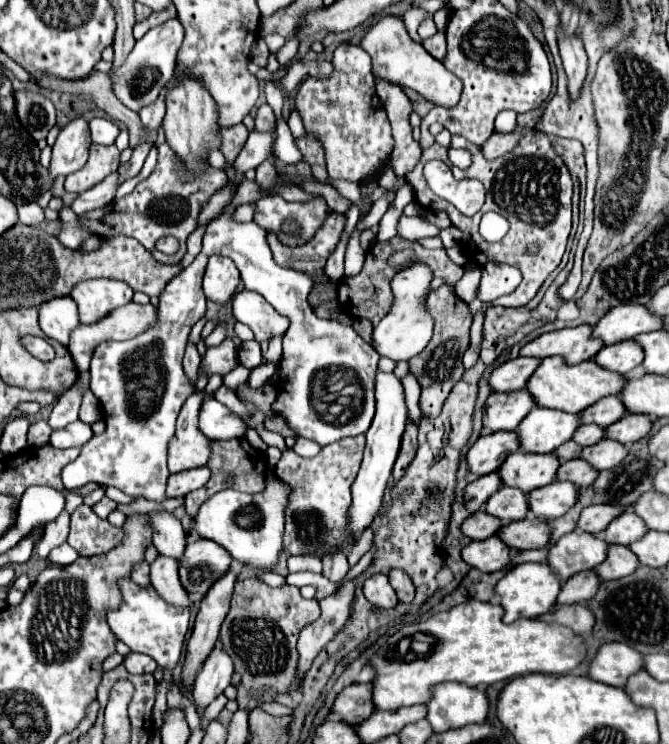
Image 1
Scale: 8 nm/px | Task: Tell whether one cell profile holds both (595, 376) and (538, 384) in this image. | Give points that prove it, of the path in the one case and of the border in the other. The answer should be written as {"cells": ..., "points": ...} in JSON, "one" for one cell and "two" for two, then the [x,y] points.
{"cells":"one","points":[[561,399]]}

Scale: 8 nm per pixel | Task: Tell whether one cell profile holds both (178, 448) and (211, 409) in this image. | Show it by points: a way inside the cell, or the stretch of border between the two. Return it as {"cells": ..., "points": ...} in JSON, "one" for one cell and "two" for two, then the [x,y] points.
{"cells":"two","points":[[205,398],[201,411],[198,414],[197,423],[204,436],[211,441]]}

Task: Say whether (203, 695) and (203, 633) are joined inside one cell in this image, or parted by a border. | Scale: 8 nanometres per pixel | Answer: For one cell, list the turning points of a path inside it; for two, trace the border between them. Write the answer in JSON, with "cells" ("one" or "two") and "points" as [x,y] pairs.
{"cells":"two","points":[[192,688],[197,673],[201,670],[202,664],[206,661],[206,658],[210,655],[210,652],[214,649],[217,639],[219,639]]}

